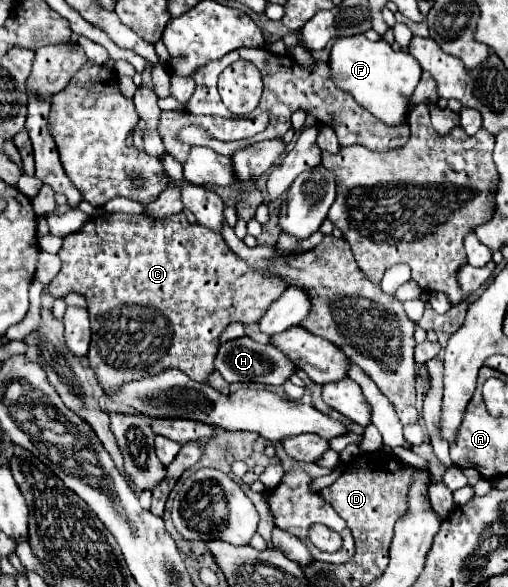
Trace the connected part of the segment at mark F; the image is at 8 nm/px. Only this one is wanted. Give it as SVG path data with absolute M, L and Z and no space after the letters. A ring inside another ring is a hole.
M365 34L339 36L335 38L329 54L329 68L335 86L349 92L379 120L389 126L405 122L409 112L409 98L421 78L421 66L409 52L395 52L387 42L373 42Z

